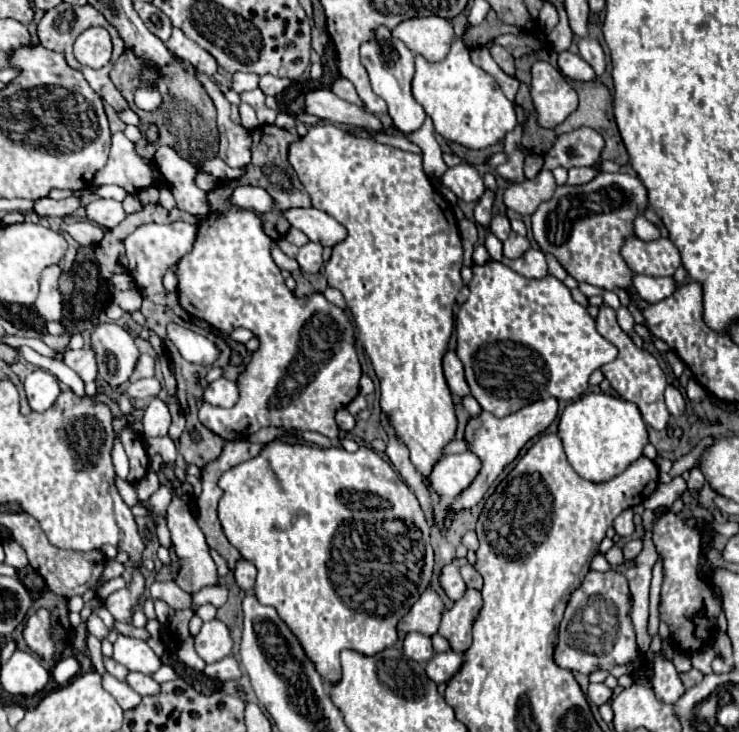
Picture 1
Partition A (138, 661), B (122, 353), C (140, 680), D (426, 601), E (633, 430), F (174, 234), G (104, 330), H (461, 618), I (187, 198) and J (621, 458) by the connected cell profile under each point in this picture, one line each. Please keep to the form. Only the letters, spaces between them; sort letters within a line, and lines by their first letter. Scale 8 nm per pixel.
A
B G
C
D
E J
F
H
I

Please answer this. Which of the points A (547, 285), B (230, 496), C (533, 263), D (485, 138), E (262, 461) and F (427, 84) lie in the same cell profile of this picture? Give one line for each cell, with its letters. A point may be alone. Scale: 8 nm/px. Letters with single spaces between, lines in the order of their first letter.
A
B E
C
D F

